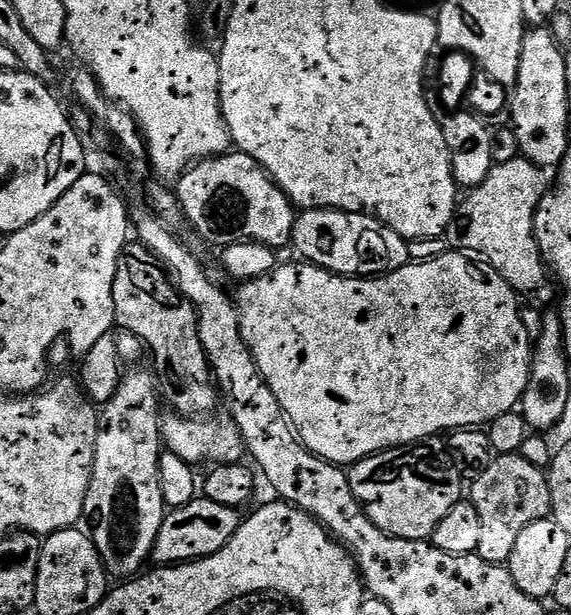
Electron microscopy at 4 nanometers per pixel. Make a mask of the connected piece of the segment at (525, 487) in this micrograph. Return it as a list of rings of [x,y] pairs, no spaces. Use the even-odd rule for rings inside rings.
[[[497,455],[487,469],[476,472],[473,488],[468,488],[468,502],[475,505],[479,513],[482,533],[476,555],[488,563],[508,564],[515,541],[527,525],[550,518],[553,502],[549,488],[549,476],[542,468],[536,467],[520,455]]]

